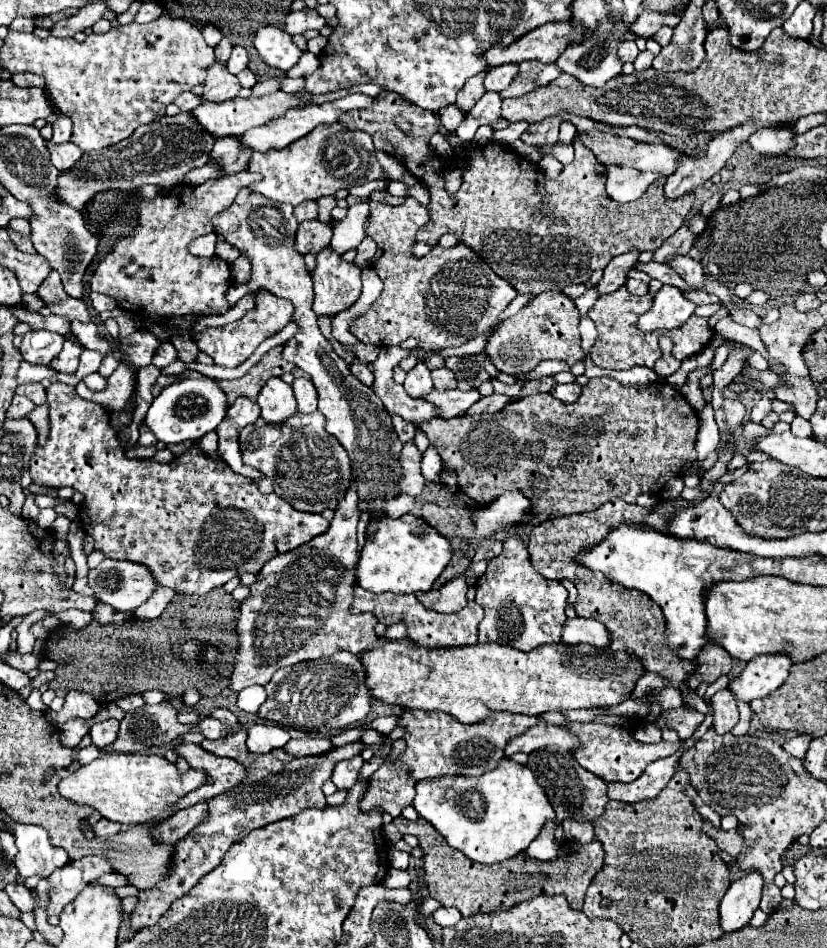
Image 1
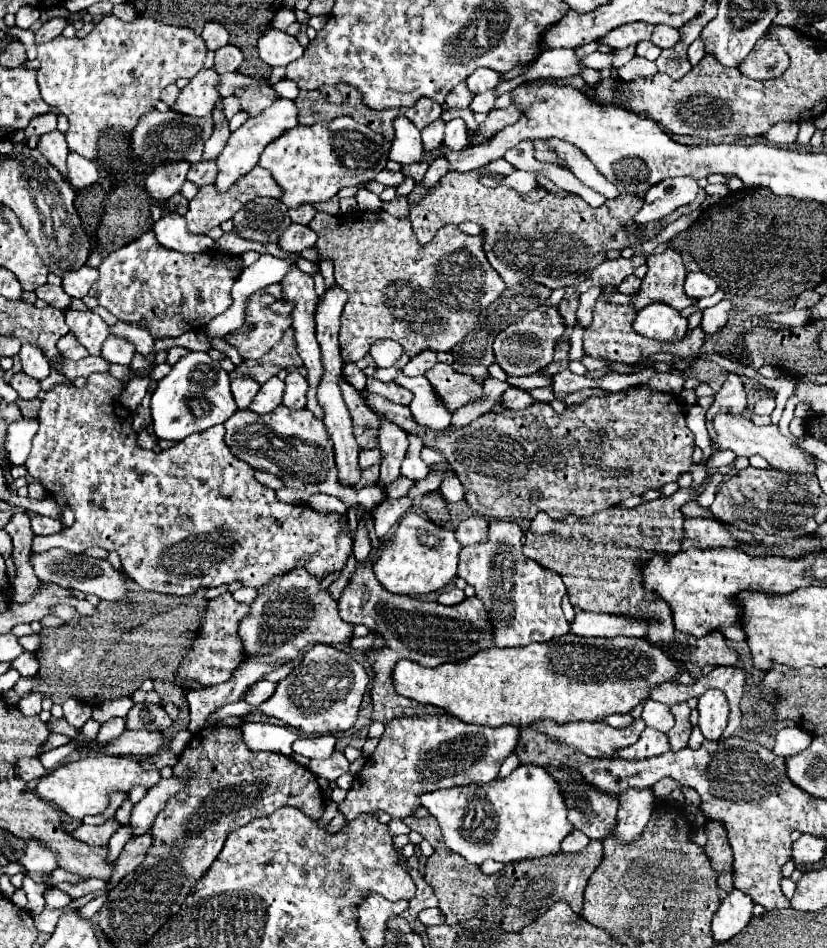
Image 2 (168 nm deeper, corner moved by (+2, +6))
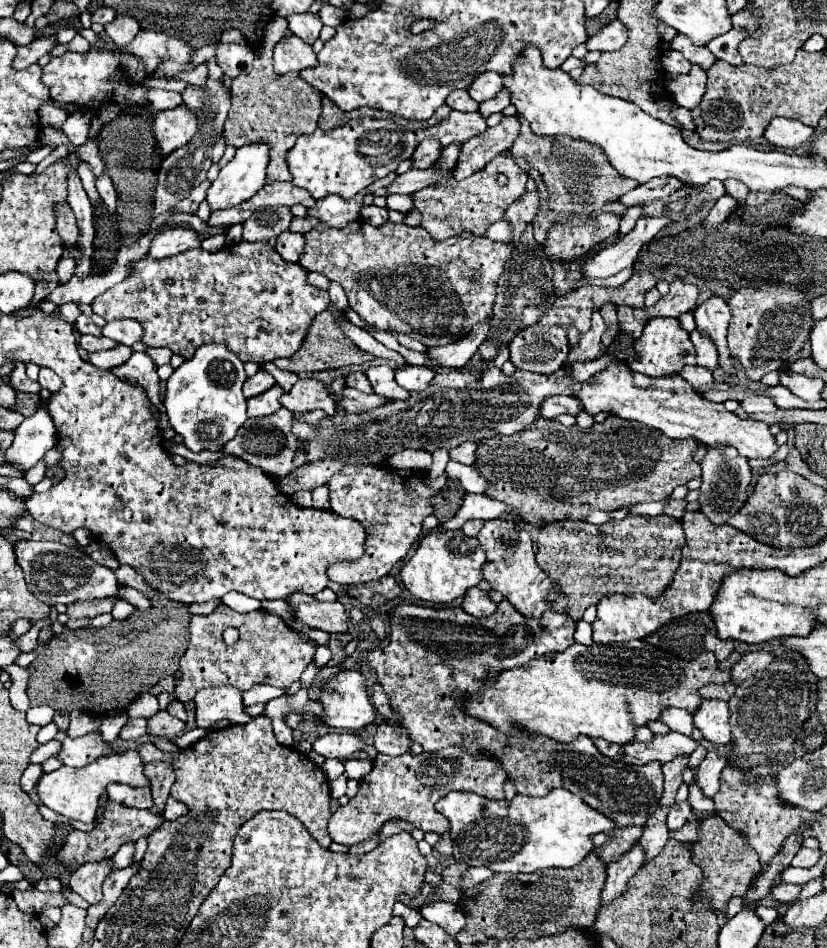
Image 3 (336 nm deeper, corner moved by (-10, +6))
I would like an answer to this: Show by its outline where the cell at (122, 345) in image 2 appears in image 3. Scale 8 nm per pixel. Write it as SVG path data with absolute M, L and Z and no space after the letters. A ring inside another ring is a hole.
M118 346L114 350L104 350L104 352L94 352L94 354L88 354L88 362L96 368L102 368L102 370L112 370L120 364L124 364L128 358L130 358L132 350L128 346Z

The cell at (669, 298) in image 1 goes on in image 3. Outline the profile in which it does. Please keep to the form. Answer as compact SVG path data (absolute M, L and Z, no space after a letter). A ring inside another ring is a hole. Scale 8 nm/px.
M652 318L646 324L640 340L634 344L634 356L628 360L630 370L648 376L670 376L680 372L686 364L696 364L696 350L690 342L690 334L680 328L676 318Z

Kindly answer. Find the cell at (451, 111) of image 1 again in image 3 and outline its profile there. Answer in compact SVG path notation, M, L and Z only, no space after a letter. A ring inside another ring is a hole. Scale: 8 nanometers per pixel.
M424 138L424 140L418 144L418 148L414 150L414 154L412 154L414 168L418 168L418 170L430 168L430 166L438 160L440 152L442 152L442 148L440 148L440 144L438 144L436 140Z

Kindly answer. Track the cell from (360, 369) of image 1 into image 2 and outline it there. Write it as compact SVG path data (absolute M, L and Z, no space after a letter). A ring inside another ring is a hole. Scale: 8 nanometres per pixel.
M350 362L350 364L346 364L344 366L344 380L346 382L350 382L356 390L364 390L366 388L366 374L364 374L364 370L360 370L354 362Z

